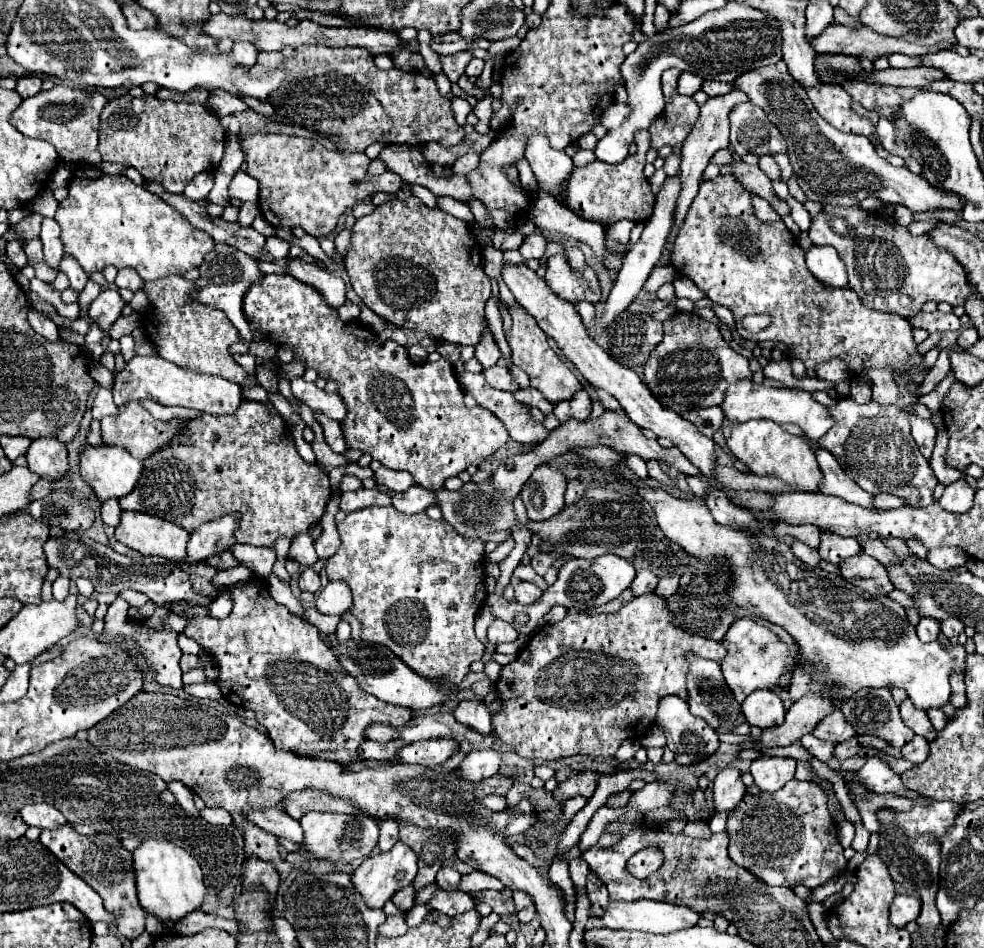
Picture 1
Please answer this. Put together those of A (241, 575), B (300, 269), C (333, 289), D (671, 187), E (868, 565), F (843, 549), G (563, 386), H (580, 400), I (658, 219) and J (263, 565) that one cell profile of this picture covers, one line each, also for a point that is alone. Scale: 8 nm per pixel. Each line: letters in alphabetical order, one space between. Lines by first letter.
A
B C
D I
E
F
G
H
J

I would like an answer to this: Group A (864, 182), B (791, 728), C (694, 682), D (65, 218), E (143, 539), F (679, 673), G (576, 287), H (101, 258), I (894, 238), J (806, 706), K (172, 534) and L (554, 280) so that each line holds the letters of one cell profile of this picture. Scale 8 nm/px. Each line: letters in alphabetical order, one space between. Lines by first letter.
A
B J
C
D H
E K
F
G L
I

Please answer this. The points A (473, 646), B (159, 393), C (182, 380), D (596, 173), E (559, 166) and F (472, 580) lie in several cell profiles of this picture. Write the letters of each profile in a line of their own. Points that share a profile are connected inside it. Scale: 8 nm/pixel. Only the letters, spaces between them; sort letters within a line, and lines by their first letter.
A F
B C
D
E

